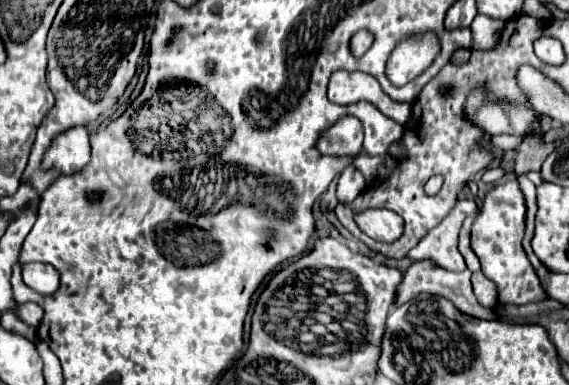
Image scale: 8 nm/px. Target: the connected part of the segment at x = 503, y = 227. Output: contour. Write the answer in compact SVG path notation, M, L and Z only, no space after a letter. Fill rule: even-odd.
M517 179L507 181L503 185L497 185L495 189L485 195L483 207L473 223L471 231L471 249L481 261L483 275L491 279L497 285L497 303L501 305L527 305L547 299L547 293L543 291L539 277L535 275L531 261L527 259L521 239L525 231L525 199L519 191Z

